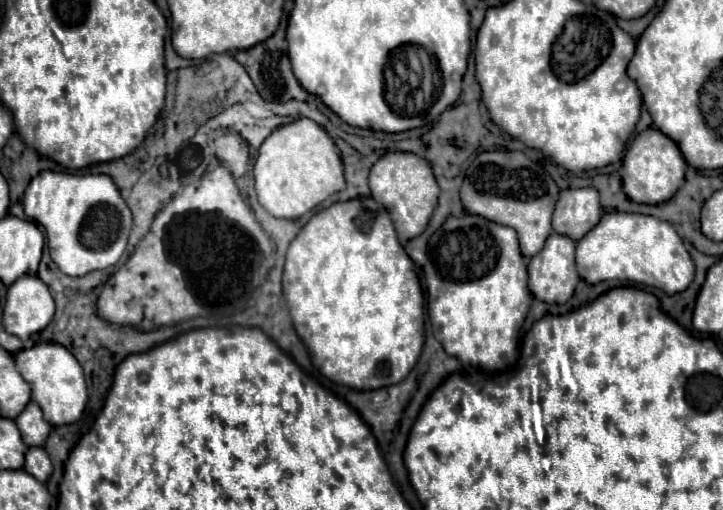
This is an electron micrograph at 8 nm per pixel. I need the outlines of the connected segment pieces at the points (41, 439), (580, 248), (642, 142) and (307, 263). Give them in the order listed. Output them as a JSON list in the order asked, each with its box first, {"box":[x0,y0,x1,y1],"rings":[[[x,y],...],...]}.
[{"box":[16,401,52,447],"rings":[[[30,401],[26,409],[18,415],[16,425],[28,447],[42,447],[52,429],[52,425],[48,425],[48,421],[40,413],[40,407],[34,401]]]},{"box":[576,213,694,295],"rings":[[[606,213],[600,221],[600,225],[596,225],[596,229],[592,229],[588,235],[584,235],[578,245],[576,245],[576,267],[580,277],[584,277],[586,283],[594,285],[594,283],[602,283],[602,281],[632,281],[638,285],[648,285],[648,287],[656,287],[668,295],[680,293],[684,291],[692,279],[694,279],[694,261],[688,255],[680,235],[674,231],[674,227],[668,221],[660,221],[656,217],[650,215],[638,215],[638,213]]]},{"box":[622,129,686,205],"rings":[[[646,129],[628,147],[624,161],[622,161],[622,189],[624,193],[636,201],[636,203],[648,203],[656,205],[662,201],[668,201],[678,187],[684,181],[684,171],[686,171],[686,161],[682,159],[676,143],[670,137],[664,137],[658,129]]]},{"box":[282,197,424,391],"rings":[[[372,197],[334,203],[316,213],[286,253],[282,295],[312,363],[334,383],[372,391],[400,383],[416,365],[424,343],[424,293],[412,259],[400,245],[392,219]]]}]

